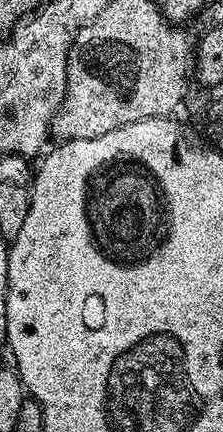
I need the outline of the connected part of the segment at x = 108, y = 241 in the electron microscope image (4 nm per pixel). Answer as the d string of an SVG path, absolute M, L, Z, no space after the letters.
M135 154L114 155L107 162L99 162L91 174L87 174L87 182L83 182L83 223L85 236L90 238L90 249L99 254L100 260L114 270L140 270L146 268L153 260L160 260L159 254L167 250L172 243L174 229L171 193L164 185L163 177L155 174L152 166L147 166L144 157L135 158Z

